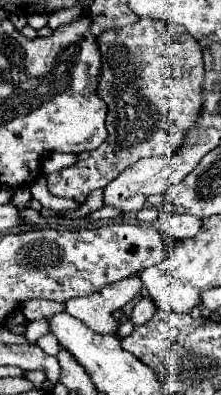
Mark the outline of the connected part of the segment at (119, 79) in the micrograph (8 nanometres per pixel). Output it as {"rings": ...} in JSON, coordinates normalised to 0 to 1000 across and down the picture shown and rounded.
{"rings":[[[629,48],[611,63],[575,63],[566,73],[511,73],[466,84],[439,99],[439,119],[466,154],[466,185],[439,215],[439,235],[493,266],[493,347],[457,372],[357,387],[357,413],[213,443],[213,473],[231,494],[339,504],[348,514],[385,514],[394,494],[421,478],[484,473],[548,433],[593,423],[611,408],[647,397],[792,387],[828,362],[837,332],[882,316],[919,251],[919,144],[900,109],[864,104],[864,94],[828,94],[828,73],[810,73],[801,63],[756,63],[719,48]]]}

